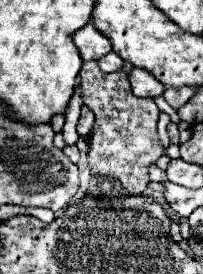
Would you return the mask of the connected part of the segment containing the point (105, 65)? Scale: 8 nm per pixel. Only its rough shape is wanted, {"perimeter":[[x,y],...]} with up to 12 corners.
{"perimeter":[[109,52],[99,60],[103,72],[119,72],[123,58]]}

